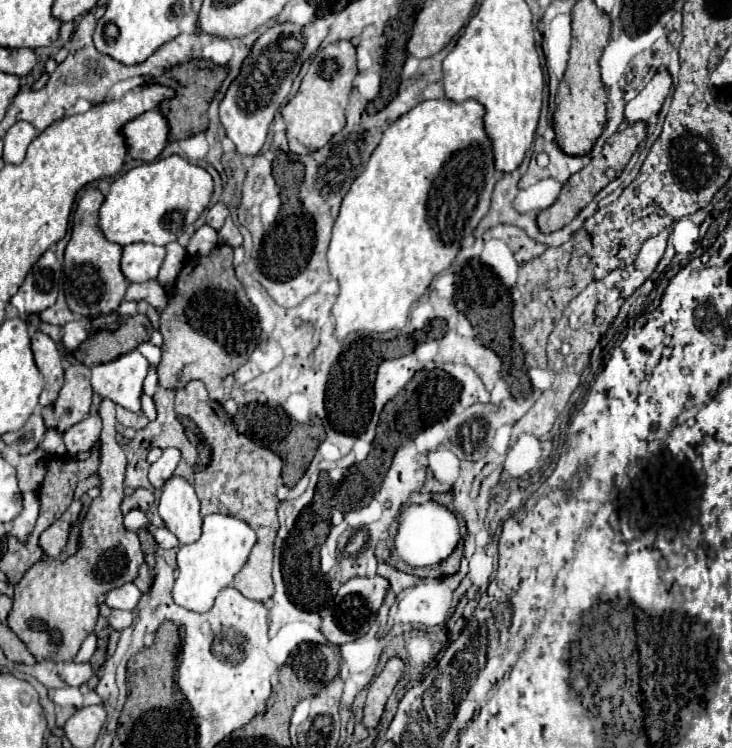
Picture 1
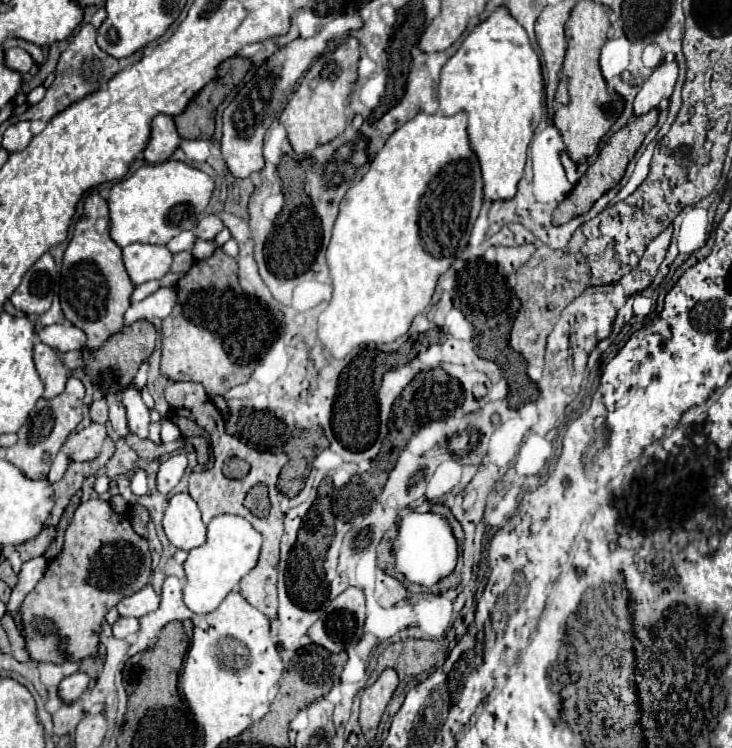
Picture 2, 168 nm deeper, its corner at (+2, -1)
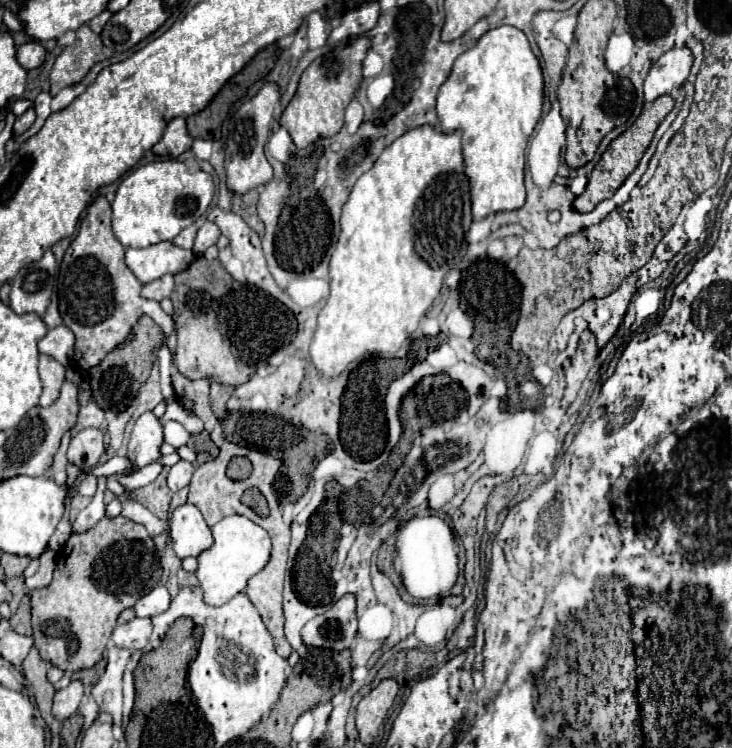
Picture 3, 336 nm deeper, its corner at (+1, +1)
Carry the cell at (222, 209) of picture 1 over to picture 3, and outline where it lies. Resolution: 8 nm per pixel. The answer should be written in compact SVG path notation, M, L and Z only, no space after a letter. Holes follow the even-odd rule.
M205 220L205 222L201 224L201 228L199 228L199 232L197 232L197 238L195 238L195 244L193 244L193 252L195 252L197 256L203 256L203 252L205 252L209 246L217 244L219 234L221 234L219 228L217 228L215 224L211 224L209 220Z

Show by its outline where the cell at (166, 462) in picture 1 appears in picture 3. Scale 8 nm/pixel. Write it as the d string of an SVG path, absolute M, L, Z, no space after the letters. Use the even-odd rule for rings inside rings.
M179 460L175 466L169 468L169 476L167 476L167 484L173 492L189 486L191 482L191 476L193 476L193 464L185 462L185 460Z

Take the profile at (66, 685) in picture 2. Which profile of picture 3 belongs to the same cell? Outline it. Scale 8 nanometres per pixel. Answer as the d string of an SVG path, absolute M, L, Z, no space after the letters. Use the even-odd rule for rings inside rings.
M73 680L67 688L59 690L55 694L55 700L53 700L53 716L63 722L65 718L73 716L77 712L77 706L79 706L79 700L83 696L83 684L79 680Z

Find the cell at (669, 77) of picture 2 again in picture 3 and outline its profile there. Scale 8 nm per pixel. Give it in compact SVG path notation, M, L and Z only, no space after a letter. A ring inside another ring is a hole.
M687 46L671 48L649 70L645 78L645 102L653 102L663 94L679 88L693 66L693 52Z

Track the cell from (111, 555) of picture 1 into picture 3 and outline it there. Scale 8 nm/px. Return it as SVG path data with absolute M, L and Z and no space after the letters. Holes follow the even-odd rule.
M123 516L103 518L95 528L83 534L71 534L67 544L61 548L53 582L47 588L31 592L33 608L33 640L43 660L49 660L53 666L63 672L77 672L93 668L109 642L117 618L123 610L133 608L139 598L143 598L151 588L159 584L161 564L155 544L147 530L141 524L135 524Z

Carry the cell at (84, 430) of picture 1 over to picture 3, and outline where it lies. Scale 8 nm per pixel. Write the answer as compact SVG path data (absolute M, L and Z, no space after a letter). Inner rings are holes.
M85 428L71 438L67 458L71 464L89 470L97 466L103 452L105 452L103 434L97 428Z

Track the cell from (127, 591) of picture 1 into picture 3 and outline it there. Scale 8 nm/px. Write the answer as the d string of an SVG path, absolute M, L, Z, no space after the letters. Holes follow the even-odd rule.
M159 584L147 596L143 596L139 600L139 604L135 604L135 612L139 618L147 618L147 616L151 618L151 616L165 612L169 608L169 604L171 604L169 590L163 584Z

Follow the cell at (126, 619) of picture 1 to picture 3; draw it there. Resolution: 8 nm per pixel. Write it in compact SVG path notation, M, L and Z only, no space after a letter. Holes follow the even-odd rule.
M133 618L131 622L117 624L111 640L119 648L127 648L131 652L137 652L147 646L151 630L153 630L151 618Z

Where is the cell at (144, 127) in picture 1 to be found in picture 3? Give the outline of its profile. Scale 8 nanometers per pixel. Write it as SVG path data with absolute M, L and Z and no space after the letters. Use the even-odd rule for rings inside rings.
M173 118L167 128L163 138L153 146L153 152L157 156L171 156L177 158L185 150L189 150L193 144L193 138L187 132L187 122L185 118Z

